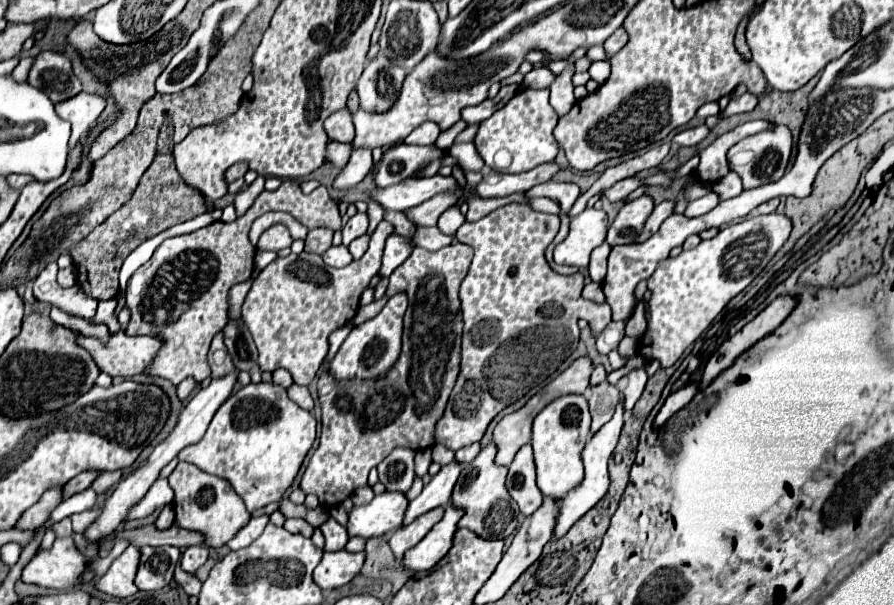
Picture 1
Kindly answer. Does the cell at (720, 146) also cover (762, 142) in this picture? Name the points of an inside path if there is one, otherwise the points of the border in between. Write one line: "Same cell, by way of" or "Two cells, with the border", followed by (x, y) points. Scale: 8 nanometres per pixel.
Two cells, with the border (731, 171), (727, 159), (729, 149), (751, 135), (756, 135), (766, 130), (774, 131), (777, 125)

